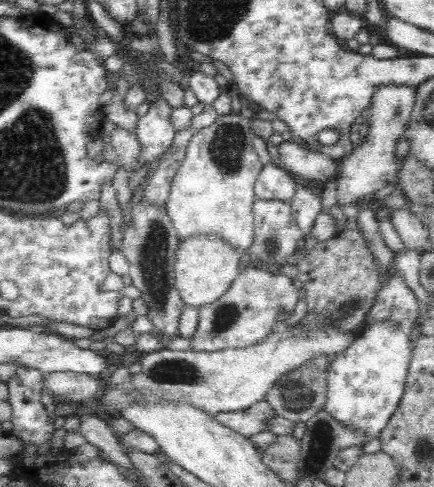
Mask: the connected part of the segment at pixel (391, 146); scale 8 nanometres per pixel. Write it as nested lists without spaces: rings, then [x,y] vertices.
[[[382,84],[376,88],[372,94],[370,117],[368,117],[368,132],[364,142],[347,154],[340,161],[338,181],[337,204],[348,204],[356,200],[372,199],[374,192],[384,188],[388,184],[393,184],[401,168],[396,156],[398,141],[404,137],[408,122],[410,122],[412,110],[416,102],[417,86],[407,84]]]

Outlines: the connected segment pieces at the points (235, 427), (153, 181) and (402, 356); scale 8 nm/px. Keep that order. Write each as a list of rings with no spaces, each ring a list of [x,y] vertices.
[[[260,401],[244,410],[236,412],[218,413],[214,415],[216,421],[227,426],[234,432],[250,439],[254,434],[264,431],[268,418],[274,416],[274,411],[266,401]]]
[[[187,146],[176,148],[161,160],[158,169],[150,178],[143,192],[143,198],[150,204],[165,204],[167,201],[172,179],[178,172],[182,161],[186,158]]]
[[[390,322],[365,326],[358,333],[352,346],[336,354],[336,358],[329,362],[327,396],[323,408],[344,427],[360,433],[365,440],[363,446],[367,442],[380,440],[381,432],[387,427],[388,421],[400,406],[410,368],[413,337],[403,327],[395,326]]]

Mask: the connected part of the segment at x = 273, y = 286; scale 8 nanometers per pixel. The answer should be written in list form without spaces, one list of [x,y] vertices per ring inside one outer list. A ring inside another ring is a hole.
[[[258,267],[244,269],[218,302],[200,307],[198,332],[191,339],[193,351],[244,349],[264,342],[273,333],[279,319],[278,308],[281,308],[285,315],[292,314],[299,302],[299,291],[298,282],[284,274],[270,274]]]

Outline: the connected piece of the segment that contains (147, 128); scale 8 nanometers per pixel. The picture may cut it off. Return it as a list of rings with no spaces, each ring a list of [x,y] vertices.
[[[159,92],[156,99],[151,102],[149,112],[139,118],[135,132],[142,147],[138,166],[171,148],[176,136],[172,112],[173,108]]]

